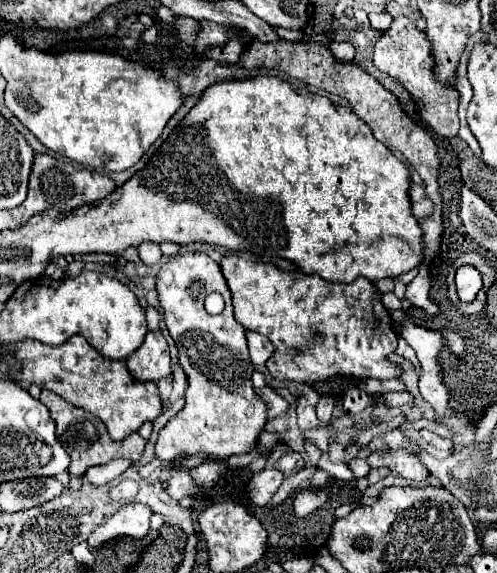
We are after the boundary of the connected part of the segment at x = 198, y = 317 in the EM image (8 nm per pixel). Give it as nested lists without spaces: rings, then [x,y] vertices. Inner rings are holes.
[[[190,252],[190,254],[174,256],[158,272],[156,292],[158,292],[160,306],[164,310],[164,322],[166,322],[168,332],[174,338],[178,352],[180,352],[180,366],[184,368],[188,382],[190,382],[190,386],[186,390],[184,410],[180,410],[158,434],[156,448],[154,448],[156,458],[168,462],[168,460],[180,456],[182,452],[186,452],[190,456],[204,452],[210,456],[210,460],[224,460],[232,454],[250,452],[262,432],[262,426],[264,426],[264,402],[256,396],[256,392],[252,388],[250,378],[252,378],[254,366],[252,366],[250,354],[248,354],[246,330],[242,324],[236,322],[236,318],[232,314],[232,298],[230,298],[228,284],[224,282],[224,276],[220,274],[220,266],[204,252]],[[212,292],[220,292],[226,302],[224,312],[218,316],[212,316],[204,310],[204,298]]]

